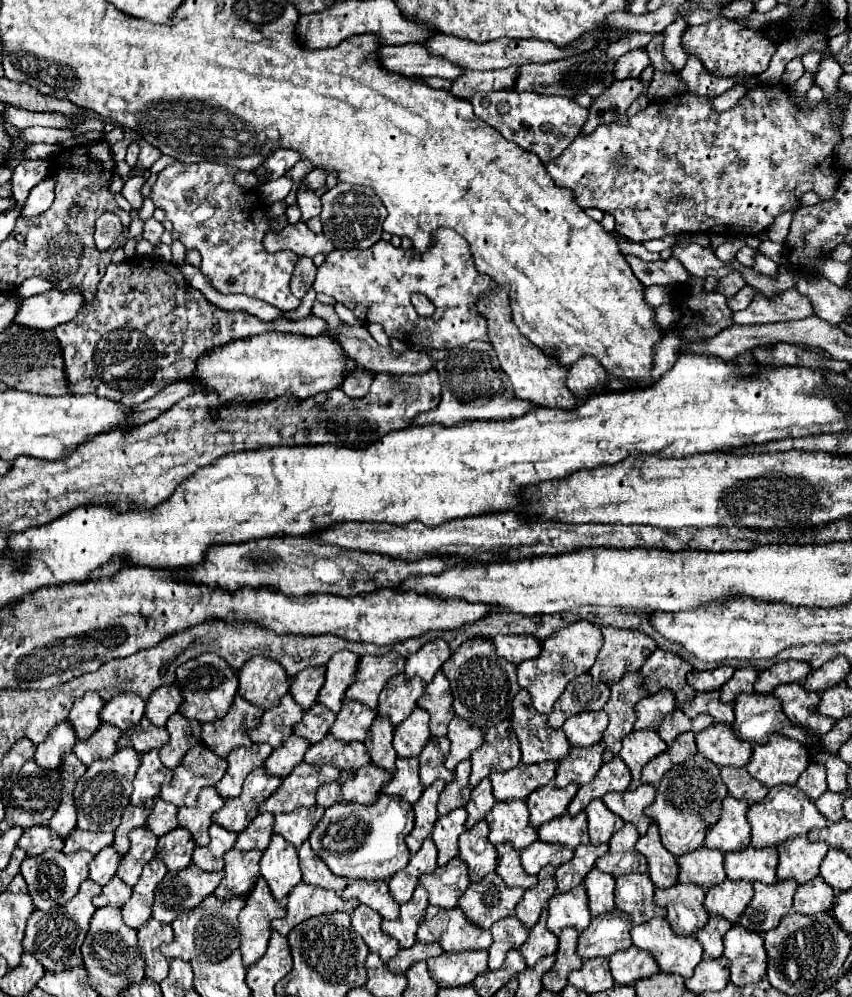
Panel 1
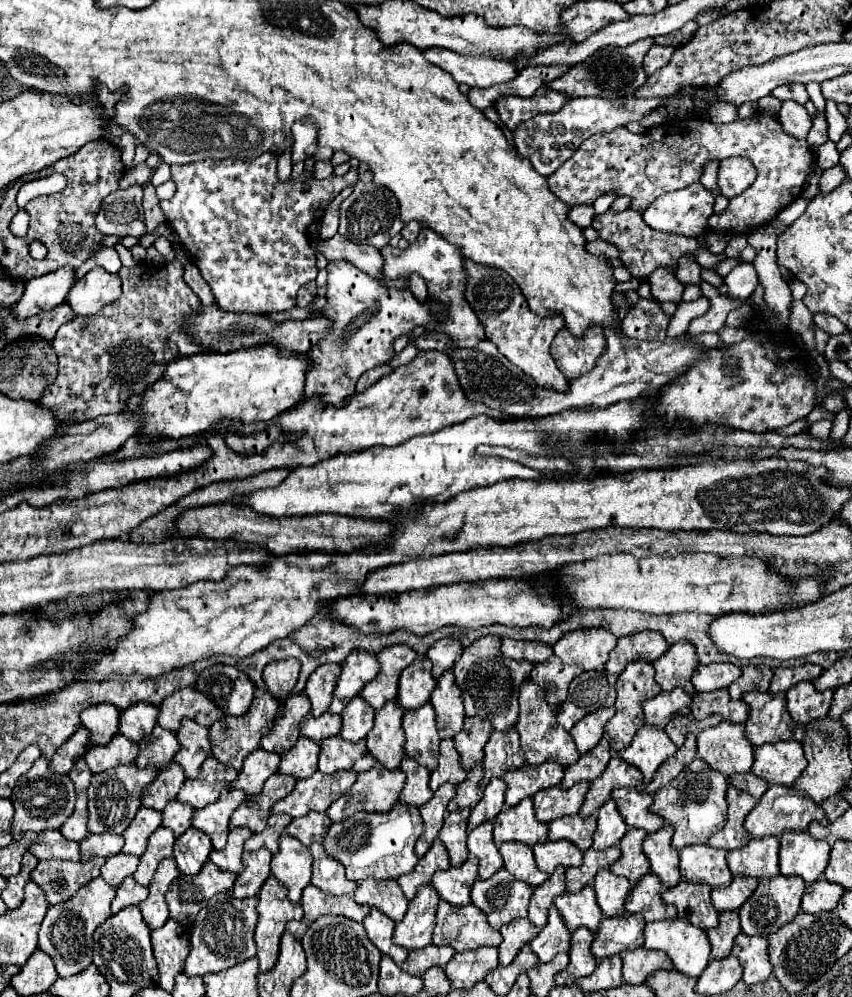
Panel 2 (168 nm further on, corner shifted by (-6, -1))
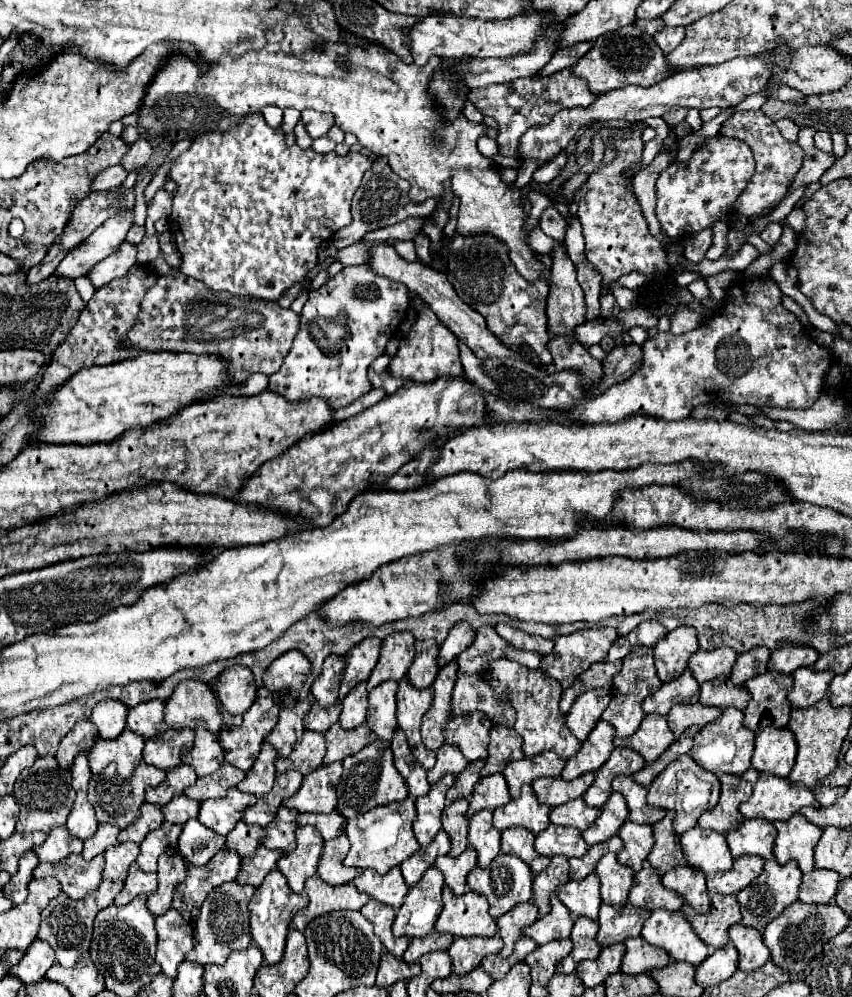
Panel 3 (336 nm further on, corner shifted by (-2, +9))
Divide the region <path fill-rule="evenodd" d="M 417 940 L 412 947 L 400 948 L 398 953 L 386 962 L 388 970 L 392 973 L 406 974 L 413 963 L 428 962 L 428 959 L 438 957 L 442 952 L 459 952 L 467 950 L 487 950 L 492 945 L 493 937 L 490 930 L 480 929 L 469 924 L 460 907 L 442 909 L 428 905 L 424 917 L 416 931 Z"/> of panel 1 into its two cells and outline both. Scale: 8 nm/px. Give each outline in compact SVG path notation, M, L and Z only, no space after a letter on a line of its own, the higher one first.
M428 905L416 931L417 941L440 944L443 952L487 950L492 945L490 930L469 924L460 907L442 909Z
M416 940L412 947L400 948L398 953L386 962L386 966L392 973L406 974L407 969L411 968L413 963L428 962L428 959L438 957L442 952L443 949L436 942L421 943Z

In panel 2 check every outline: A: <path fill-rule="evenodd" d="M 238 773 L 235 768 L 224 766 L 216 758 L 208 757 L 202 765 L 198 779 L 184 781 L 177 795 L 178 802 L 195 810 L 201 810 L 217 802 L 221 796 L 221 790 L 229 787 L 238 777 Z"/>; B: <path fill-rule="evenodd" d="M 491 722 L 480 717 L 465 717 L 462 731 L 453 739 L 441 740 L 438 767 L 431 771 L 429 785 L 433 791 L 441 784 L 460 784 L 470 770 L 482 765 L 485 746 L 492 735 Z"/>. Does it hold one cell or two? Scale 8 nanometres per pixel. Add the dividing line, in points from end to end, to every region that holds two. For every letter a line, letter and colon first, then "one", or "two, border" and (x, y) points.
A: one
B: two, border (453, 739), (455, 750), (460, 756), (462, 766), (467, 771)

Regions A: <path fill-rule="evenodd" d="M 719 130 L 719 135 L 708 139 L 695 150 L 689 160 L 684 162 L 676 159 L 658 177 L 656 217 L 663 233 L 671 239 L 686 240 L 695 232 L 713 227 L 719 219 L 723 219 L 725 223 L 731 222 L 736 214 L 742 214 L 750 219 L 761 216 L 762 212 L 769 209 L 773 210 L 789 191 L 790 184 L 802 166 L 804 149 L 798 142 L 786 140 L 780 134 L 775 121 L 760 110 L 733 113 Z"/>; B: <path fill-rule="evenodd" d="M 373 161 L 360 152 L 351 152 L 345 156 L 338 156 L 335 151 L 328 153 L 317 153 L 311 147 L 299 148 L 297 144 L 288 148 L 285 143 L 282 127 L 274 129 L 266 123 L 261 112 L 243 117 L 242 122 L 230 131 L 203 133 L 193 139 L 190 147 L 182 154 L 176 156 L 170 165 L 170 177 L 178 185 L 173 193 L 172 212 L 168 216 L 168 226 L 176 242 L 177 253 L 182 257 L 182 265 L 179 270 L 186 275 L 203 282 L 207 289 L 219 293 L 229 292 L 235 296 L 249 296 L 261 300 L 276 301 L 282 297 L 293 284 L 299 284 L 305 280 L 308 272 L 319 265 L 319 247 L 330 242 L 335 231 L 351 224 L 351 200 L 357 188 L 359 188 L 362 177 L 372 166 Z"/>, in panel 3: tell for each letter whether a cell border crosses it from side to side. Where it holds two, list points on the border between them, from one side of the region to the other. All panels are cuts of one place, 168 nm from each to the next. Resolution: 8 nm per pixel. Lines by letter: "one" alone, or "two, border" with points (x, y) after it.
A: two, border (718, 135), (740, 139), (750, 148), (754, 159), (753, 174), (732, 204), (736, 213)
B: one

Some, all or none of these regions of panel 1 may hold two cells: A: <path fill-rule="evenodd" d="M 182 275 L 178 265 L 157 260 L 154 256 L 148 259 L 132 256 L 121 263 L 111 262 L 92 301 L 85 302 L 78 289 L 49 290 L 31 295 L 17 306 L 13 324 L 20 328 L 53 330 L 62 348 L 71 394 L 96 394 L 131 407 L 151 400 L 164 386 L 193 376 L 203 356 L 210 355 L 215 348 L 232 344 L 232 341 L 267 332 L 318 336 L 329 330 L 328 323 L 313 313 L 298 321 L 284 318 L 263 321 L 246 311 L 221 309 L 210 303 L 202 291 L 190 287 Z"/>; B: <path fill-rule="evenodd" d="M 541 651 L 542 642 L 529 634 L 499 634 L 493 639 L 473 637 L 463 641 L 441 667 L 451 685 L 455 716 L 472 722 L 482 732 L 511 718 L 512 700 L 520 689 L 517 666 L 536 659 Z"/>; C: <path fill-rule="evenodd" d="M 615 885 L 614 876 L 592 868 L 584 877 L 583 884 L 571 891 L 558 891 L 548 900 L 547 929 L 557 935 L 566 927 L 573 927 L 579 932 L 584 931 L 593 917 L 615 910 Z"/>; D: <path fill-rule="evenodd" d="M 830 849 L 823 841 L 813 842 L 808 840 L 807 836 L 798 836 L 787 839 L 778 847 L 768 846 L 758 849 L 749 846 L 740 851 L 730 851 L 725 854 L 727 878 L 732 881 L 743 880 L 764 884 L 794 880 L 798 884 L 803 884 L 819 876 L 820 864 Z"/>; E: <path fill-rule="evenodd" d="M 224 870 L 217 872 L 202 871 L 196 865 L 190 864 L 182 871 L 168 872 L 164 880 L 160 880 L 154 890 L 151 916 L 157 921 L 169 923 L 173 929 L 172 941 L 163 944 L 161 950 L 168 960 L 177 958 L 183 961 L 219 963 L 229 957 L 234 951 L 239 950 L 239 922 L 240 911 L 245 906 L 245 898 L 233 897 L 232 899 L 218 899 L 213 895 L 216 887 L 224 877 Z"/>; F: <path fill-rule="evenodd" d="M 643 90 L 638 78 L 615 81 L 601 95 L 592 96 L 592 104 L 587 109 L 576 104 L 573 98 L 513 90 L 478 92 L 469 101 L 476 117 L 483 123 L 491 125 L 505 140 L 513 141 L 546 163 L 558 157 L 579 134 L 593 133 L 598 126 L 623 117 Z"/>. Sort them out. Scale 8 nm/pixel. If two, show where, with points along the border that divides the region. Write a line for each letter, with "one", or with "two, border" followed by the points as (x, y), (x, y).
A: two, border (85, 302), (73, 317), (66, 322), (57, 324), (52, 329)
B: two, border (493, 639), (495, 652), (516, 666)
C: two, border (583, 884), (588, 910), (592, 918)
D: two, border (777, 847), (777, 864), (777, 880)
E: two, border (212, 894), (208, 894), (190, 910), (180, 912), (171, 923)
F: two, border (587, 109), (587, 116), (580, 126), (579, 133)

